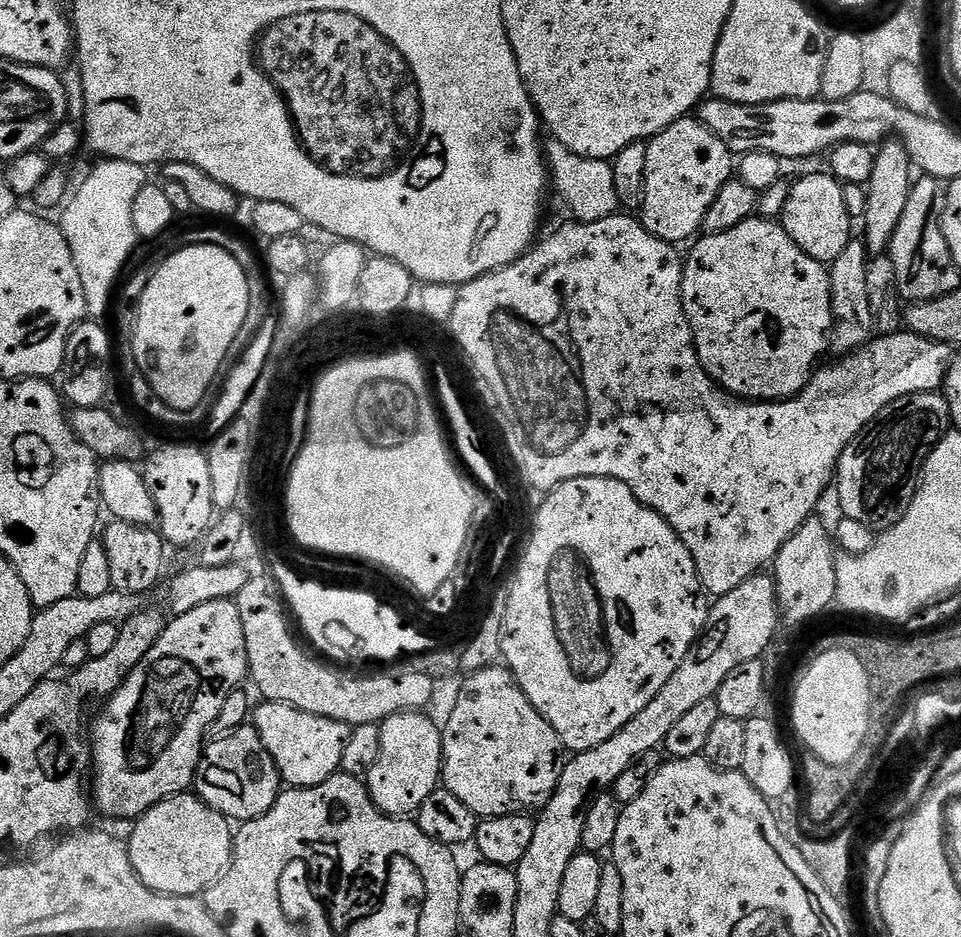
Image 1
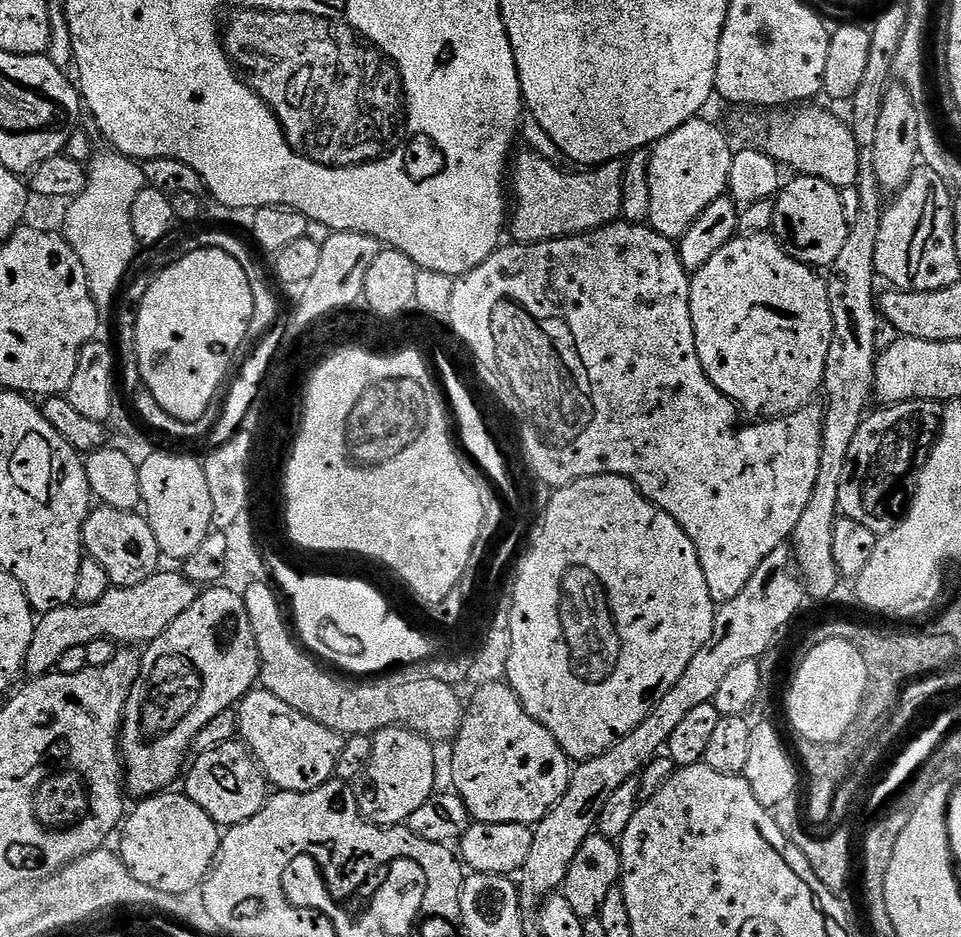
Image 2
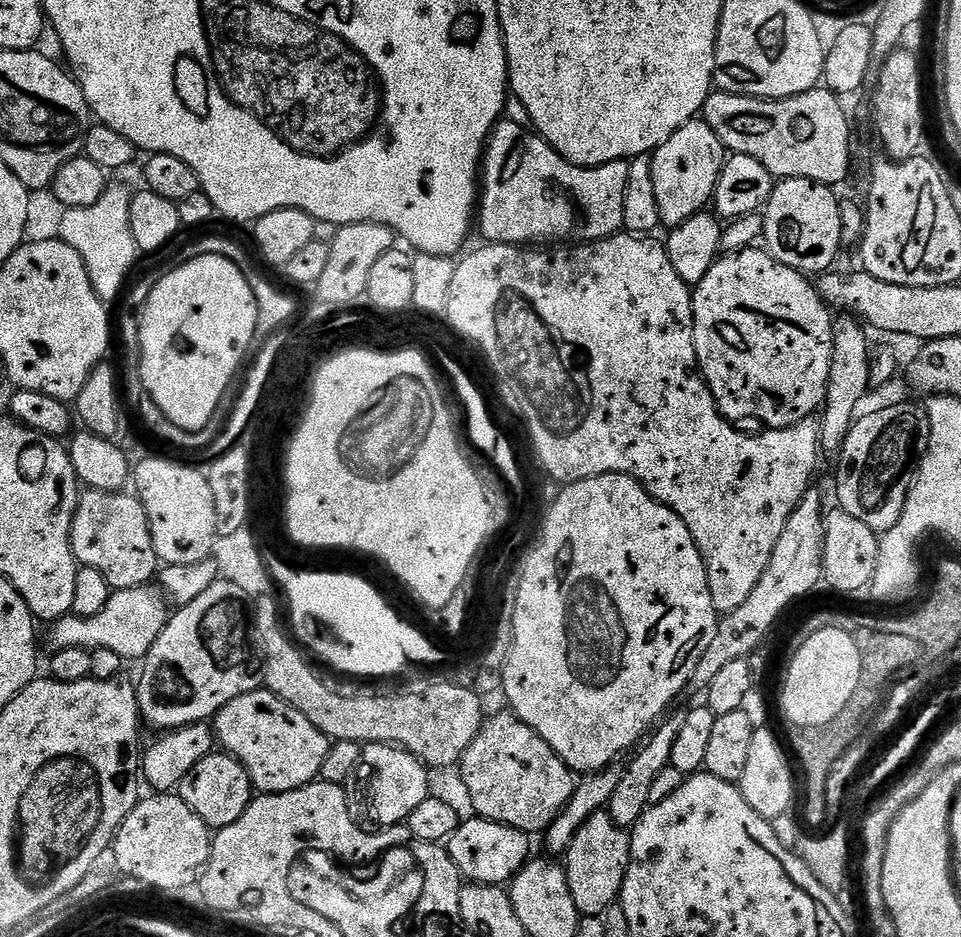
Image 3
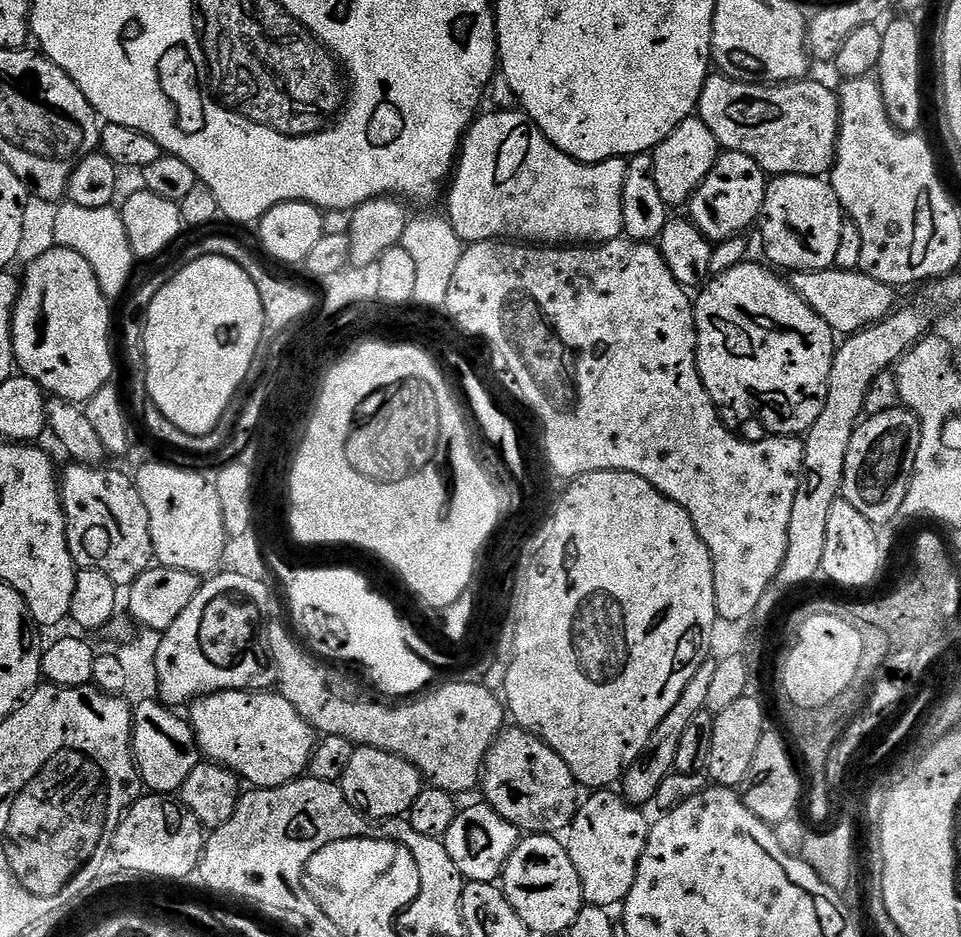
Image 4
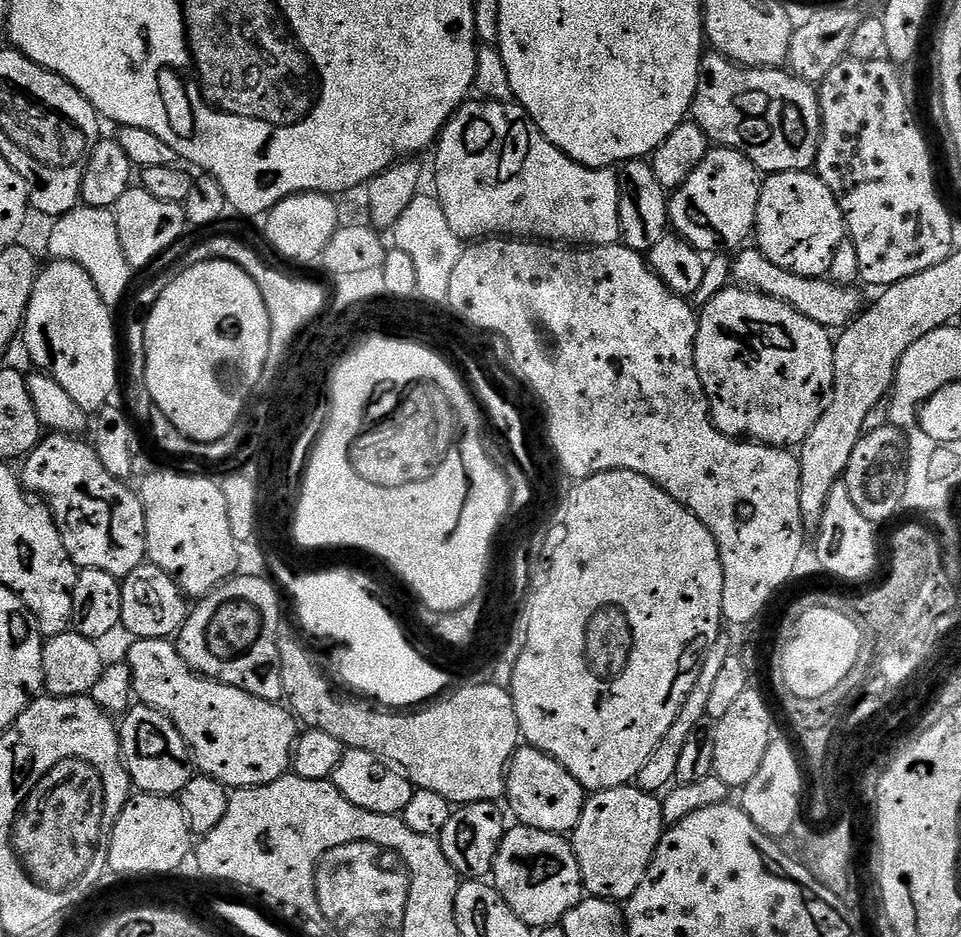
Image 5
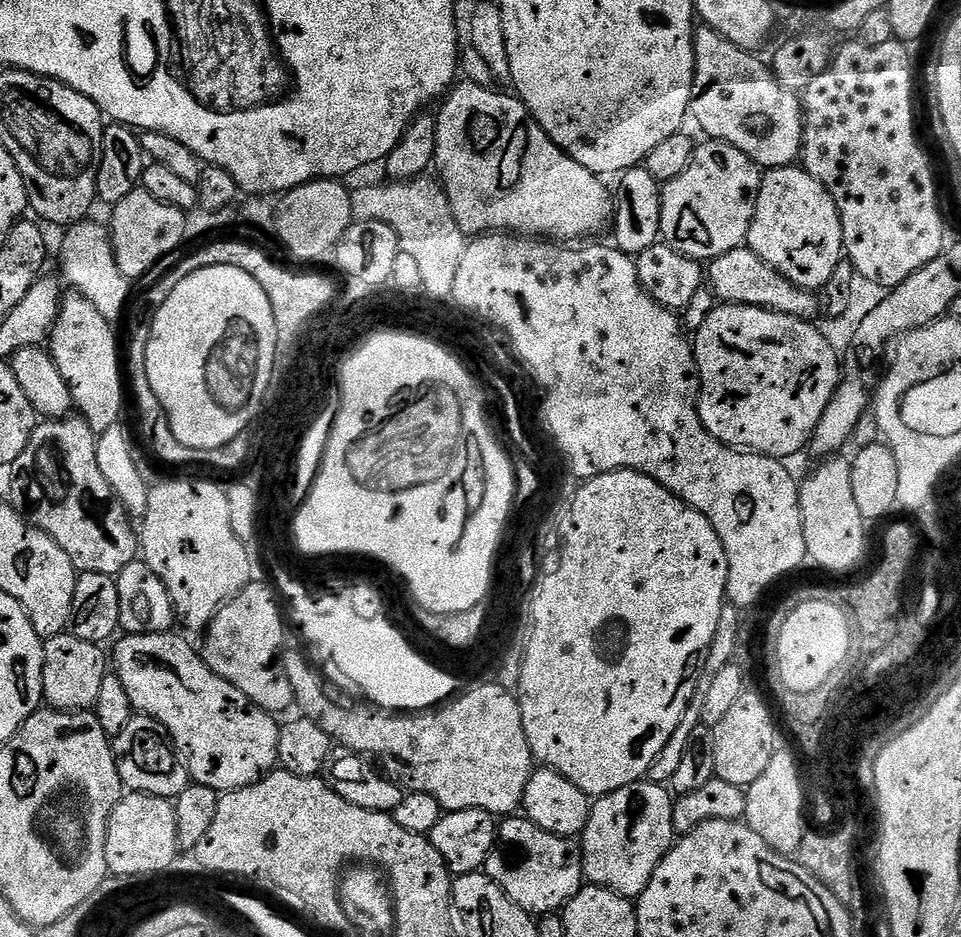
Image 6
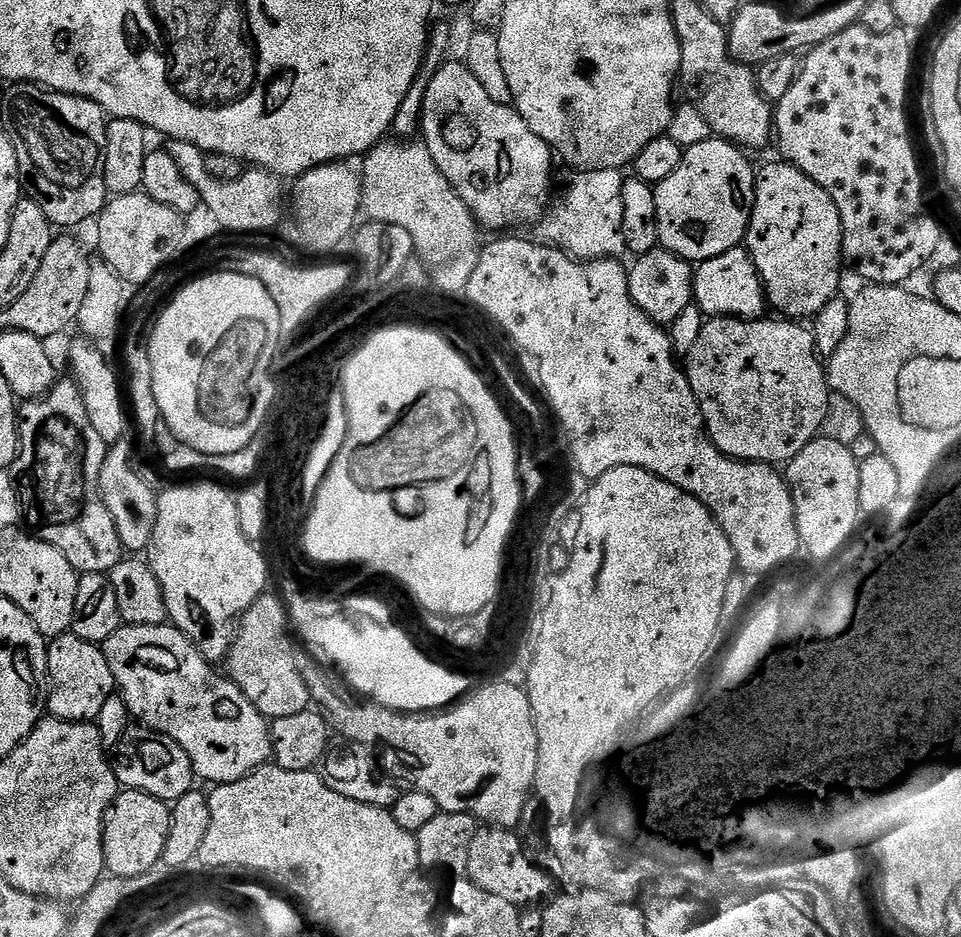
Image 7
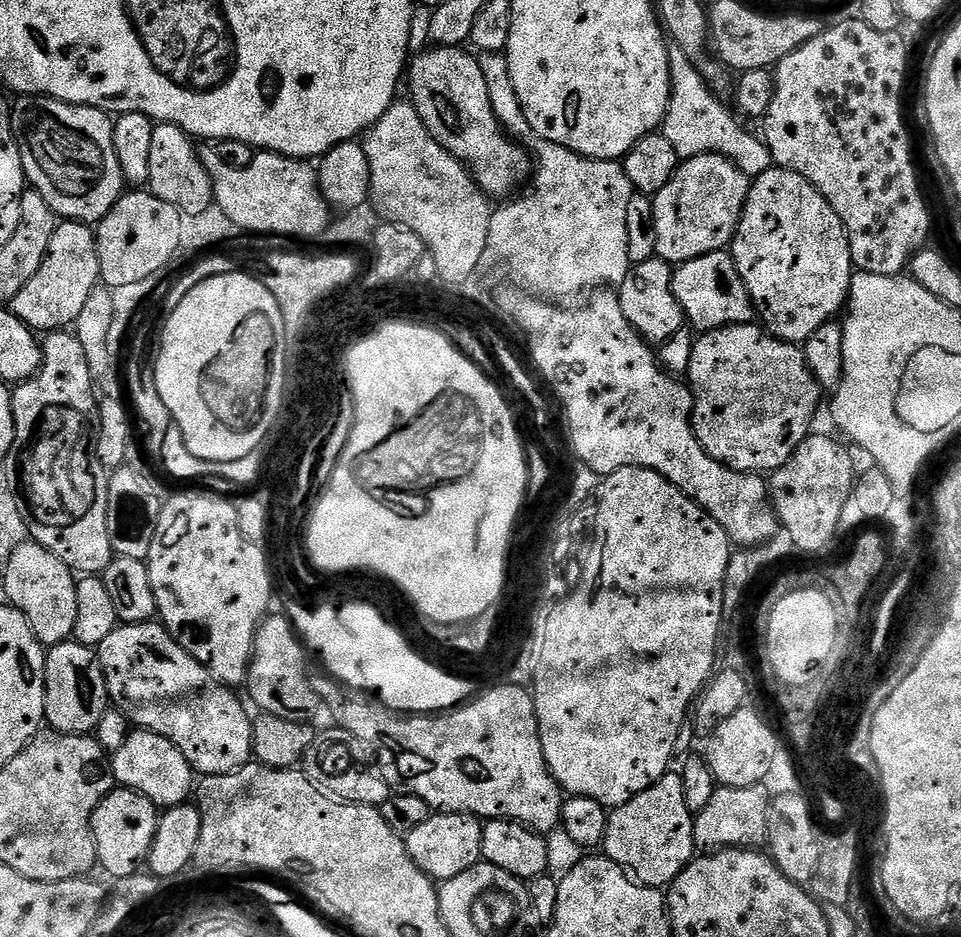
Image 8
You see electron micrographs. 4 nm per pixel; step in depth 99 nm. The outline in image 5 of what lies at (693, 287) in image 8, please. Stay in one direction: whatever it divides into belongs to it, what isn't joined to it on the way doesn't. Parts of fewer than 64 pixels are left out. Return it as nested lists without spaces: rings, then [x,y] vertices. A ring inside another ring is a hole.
[[[745,247],[735,253],[732,279],[737,285],[786,302],[794,310],[806,314],[806,318],[818,322],[818,326],[829,330],[843,330],[860,315],[862,303],[860,304],[860,296],[855,292],[855,287],[836,284],[827,278],[813,278],[782,270],[782,266],[774,266],[774,262],[770,262],[770,258],[766,258],[766,254],[760,251],[759,247],[751,247]]]

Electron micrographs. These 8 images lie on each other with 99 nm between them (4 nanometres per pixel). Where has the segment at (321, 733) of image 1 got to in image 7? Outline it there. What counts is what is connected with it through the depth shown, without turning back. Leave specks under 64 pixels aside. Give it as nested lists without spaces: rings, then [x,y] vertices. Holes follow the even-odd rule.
[[[165,622],[158,626],[134,626],[133,624],[122,626],[111,638],[104,641],[102,647],[106,654],[106,662],[110,662],[110,670],[114,674],[114,682],[118,689],[118,695],[126,702],[126,706],[132,711],[133,717],[139,723],[147,724],[149,728],[156,728],[162,734],[174,738],[174,742],[178,742],[178,746],[182,746],[182,750],[186,750],[186,754],[192,763],[193,773],[199,779],[201,776],[202,779],[209,780],[209,785],[212,786],[238,782],[242,778],[249,776],[254,769],[261,768],[272,760],[272,739],[268,733],[270,727],[269,721],[254,707],[250,702],[250,698],[246,698],[246,694],[242,694],[239,686],[227,675],[219,676],[212,669],[215,667],[188,641],[186,634],[182,634],[177,628],[173,628],[171,623]]]

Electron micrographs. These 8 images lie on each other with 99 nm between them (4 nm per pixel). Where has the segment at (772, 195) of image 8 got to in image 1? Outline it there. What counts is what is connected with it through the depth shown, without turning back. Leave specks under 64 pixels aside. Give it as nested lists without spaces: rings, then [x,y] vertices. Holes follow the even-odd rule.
[[[827,171],[824,172],[812,172],[789,187],[782,223],[786,234],[790,234],[790,238],[794,238],[796,245],[810,254],[810,258],[831,262],[854,239],[854,221],[846,210],[845,185]]]

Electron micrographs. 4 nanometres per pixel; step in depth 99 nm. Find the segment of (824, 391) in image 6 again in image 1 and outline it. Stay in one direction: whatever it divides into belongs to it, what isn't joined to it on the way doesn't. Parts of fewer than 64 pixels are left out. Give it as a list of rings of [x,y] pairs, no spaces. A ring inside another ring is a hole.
[[[763,218],[743,220],[738,222],[738,226],[734,226],[730,230],[722,230],[718,234],[701,235],[692,246],[693,248],[689,250],[688,256],[686,252],[686,259],[682,264],[684,277],[682,278],[680,293],[684,303],[684,313],[692,327],[692,340],[696,343],[696,353],[708,377],[716,381],[721,388],[725,388],[727,392],[749,402],[775,402],[799,396],[802,389],[812,381],[812,374],[821,363],[820,355],[823,354],[824,348],[826,352],[830,344],[832,291],[830,290],[830,278],[828,277],[829,269],[821,261],[810,258],[810,254],[803,252],[794,242],[794,238],[790,238],[790,234],[786,234],[783,223],[776,220],[765,220]]]

